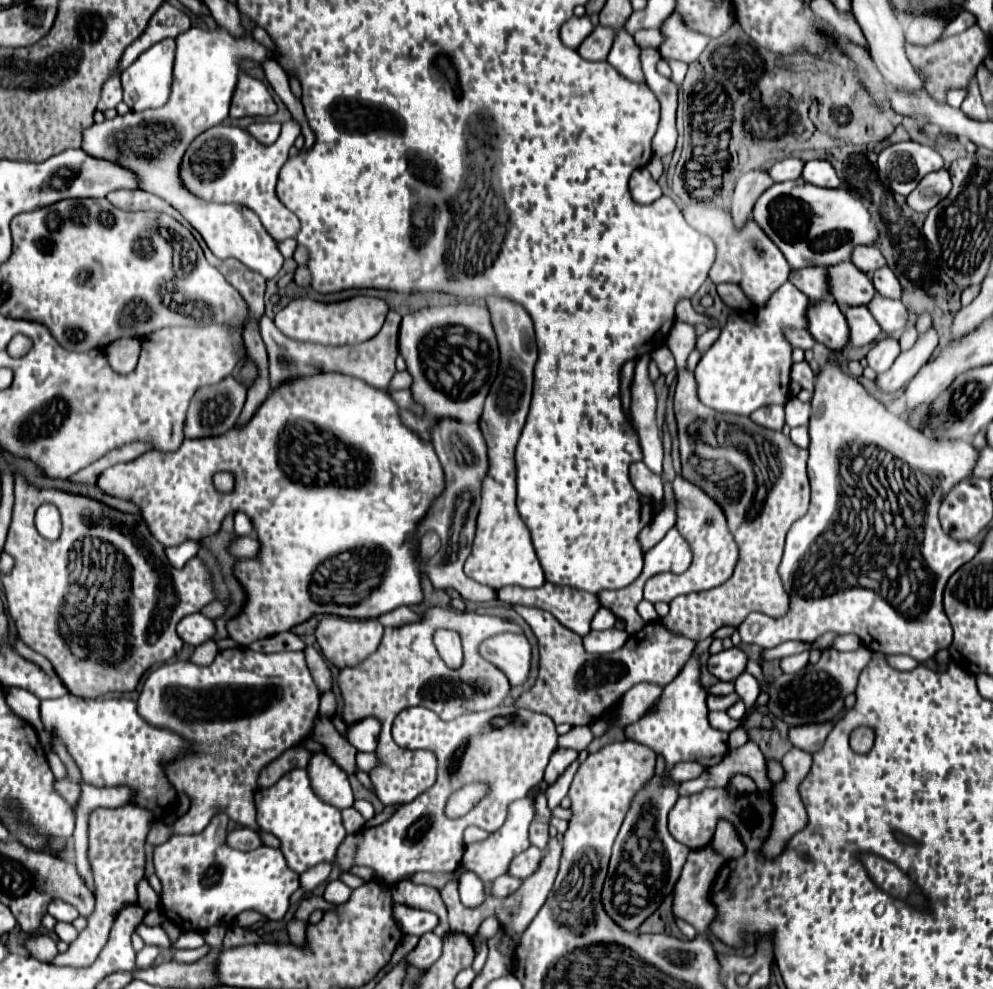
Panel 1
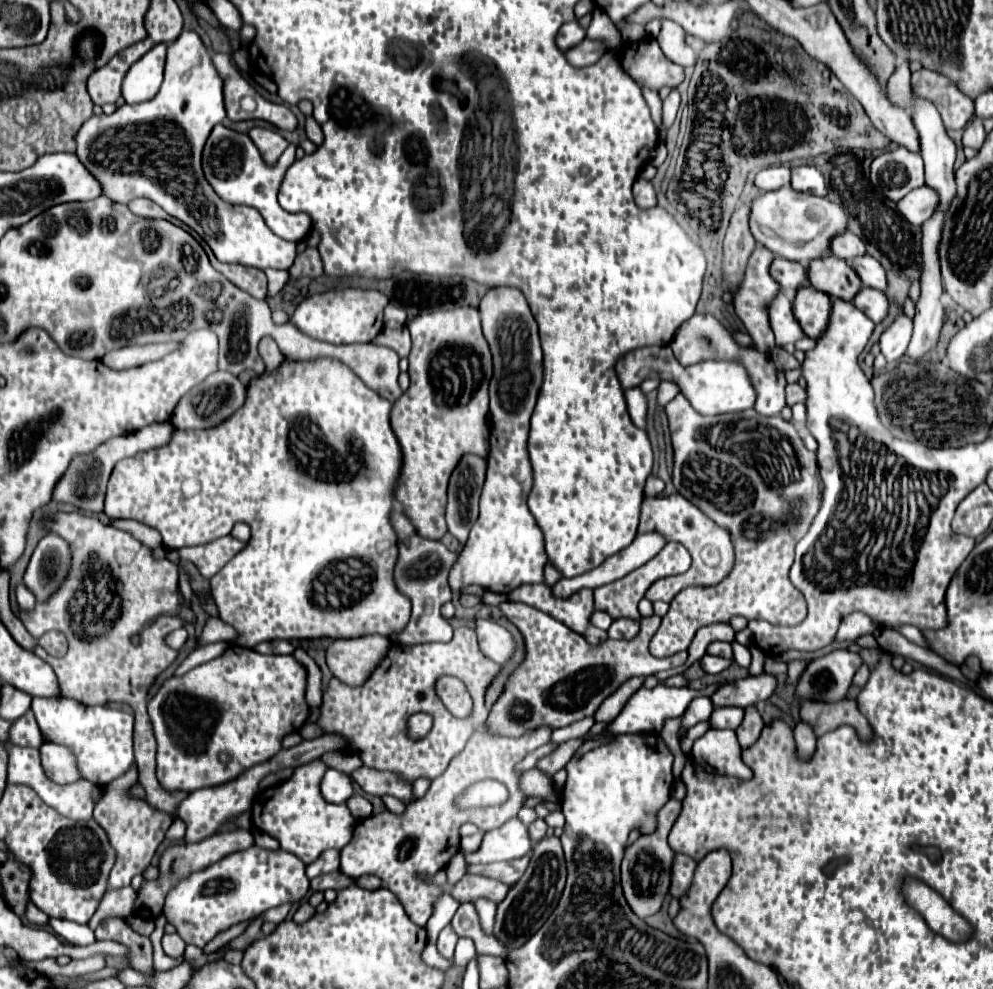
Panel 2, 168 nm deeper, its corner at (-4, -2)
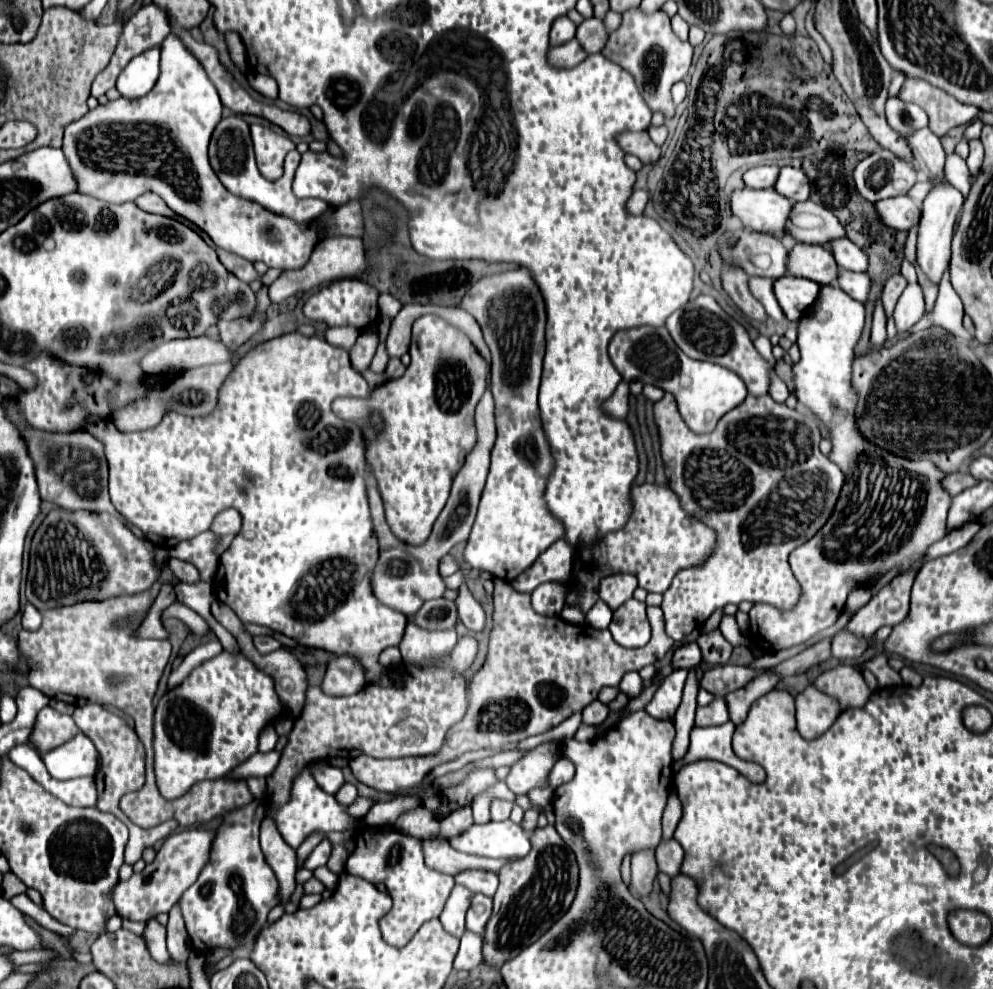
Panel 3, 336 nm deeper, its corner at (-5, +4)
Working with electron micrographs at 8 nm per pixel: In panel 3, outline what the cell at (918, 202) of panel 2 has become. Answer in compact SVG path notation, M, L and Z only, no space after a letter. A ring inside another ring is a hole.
M907 194L879 200L877 210L879 210L883 222L895 230L909 230L909 228L917 226L919 218L921 218L921 206Z

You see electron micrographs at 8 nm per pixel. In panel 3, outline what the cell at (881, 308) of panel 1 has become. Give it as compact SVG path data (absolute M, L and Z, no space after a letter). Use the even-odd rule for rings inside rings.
M841 270L839 286L851 298L855 298L855 300L865 304L867 298L869 298L869 290L871 290L871 278L867 274L857 274L857 272L849 272L849 270Z

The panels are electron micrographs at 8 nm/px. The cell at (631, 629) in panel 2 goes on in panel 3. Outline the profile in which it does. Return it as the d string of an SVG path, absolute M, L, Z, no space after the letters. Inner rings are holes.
M635 598L627 600L613 612L613 620L609 624L613 638L621 646L643 646L651 638L651 626L645 616L645 604Z

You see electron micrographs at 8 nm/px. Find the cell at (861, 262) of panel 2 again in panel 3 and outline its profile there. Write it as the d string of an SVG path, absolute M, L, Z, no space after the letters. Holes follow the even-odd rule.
M849 238L833 240L831 252L833 252L839 268L845 268L851 272L867 272L867 266L869 266L867 254L861 248L857 248L857 244L853 244Z

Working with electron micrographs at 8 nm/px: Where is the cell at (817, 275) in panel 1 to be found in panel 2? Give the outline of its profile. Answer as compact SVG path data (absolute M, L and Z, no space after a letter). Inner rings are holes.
M774 258L770 264L770 276L780 284L784 296L792 302L796 288L802 288L808 284L806 268L798 262L790 262L786 258Z

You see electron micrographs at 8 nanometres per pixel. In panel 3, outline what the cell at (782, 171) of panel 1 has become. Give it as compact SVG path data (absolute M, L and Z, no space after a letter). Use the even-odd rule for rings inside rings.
M757 166L745 172L743 180L747 188L773 188L779 178L779 166Z

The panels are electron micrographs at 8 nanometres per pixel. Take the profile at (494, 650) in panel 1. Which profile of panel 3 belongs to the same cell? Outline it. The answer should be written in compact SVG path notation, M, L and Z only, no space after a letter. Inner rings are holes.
M461 586L461 594L457 598L457 610L459 610L459 618L461 622L473 630L473 632L481 632L485 628L485 610L481 608L481 604L471 596L471 592L467 590L467 586Z

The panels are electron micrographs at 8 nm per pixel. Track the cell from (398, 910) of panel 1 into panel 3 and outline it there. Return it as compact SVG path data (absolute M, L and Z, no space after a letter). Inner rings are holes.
M475 894L471 900L471 906L467 910L467 918L465 918L467 930L483 936L489 918L491 918L491 898L487 898L483 894Z

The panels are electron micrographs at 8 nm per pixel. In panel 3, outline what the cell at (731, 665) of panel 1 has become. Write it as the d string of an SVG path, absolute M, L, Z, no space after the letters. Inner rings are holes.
M695 642L693 644L685 644L679 650L675 650L675 654L673 654L673 668L687 668L689 670L689 668L699 666L701 660L703 660L703 656L701 656L699 646Z

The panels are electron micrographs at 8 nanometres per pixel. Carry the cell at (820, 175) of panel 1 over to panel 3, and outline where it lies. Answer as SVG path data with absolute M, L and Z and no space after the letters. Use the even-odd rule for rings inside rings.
M785 166L779 172L775 190L793 202L805 202L809 200L809 194L811 194L811 182L807 180L807 174L803 170Z

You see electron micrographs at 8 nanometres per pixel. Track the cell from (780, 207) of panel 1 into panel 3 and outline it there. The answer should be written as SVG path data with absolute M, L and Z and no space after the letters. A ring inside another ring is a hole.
M743 188L731 194L731 210L741 218L745 228L773 234L779 240L787 236L787 220L793 204L785 196L779 196L775 188Z

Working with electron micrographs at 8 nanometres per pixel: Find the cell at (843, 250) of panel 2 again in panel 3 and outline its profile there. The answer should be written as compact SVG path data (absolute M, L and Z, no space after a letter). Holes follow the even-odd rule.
M811 200L795 204L787 222L787 232L797 242L819 246L829 246L831 240L847 236L837 216L829 208L823 208L823 204L815 204Z

